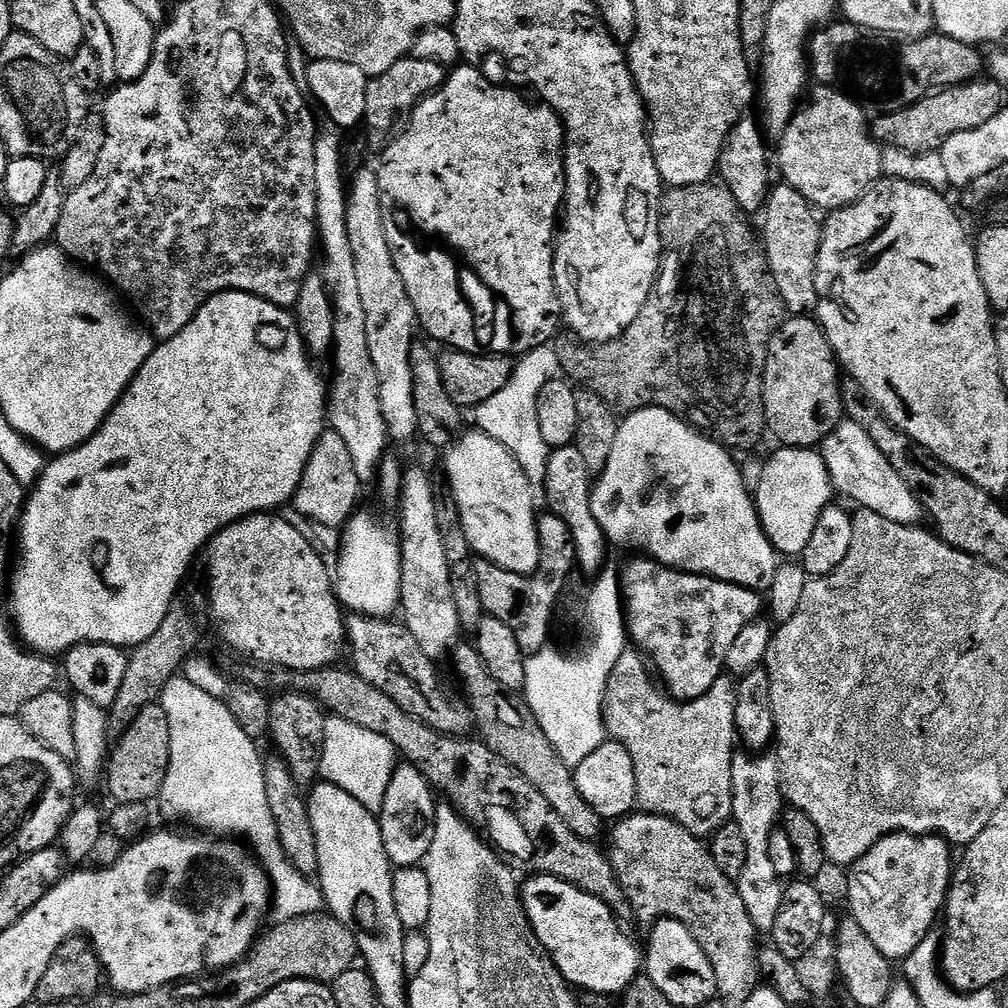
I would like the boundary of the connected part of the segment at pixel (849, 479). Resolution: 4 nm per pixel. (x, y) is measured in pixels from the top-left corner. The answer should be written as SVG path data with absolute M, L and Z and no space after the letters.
M847 418L840 421L839 426L827 436L822 445L822 455L826 462L826 470L832 479L833 489L840 492L856 506L866 510L874 510L874 514L882 514L882 518L890 518L890 522L919 525L922 520L922 509L918 498L910 490L906 482L890 466L886 454L874 446L874 438L858 426L858 422Z

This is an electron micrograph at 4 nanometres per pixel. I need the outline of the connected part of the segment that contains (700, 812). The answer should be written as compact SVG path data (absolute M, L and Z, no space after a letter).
M624 651L622 658L618 658L618 662L614 665L614 670L610 670L610 678L606 682L606 690L604 691L604 727L607 735L611 737L615 743L626 746L626 750L634 762L636 803L639 811L652 812L655 816L670 818L674 822L678 822L686 830L693 832L695 836L701 838L711 837L712 833L721 828L723 824L729 823L729 821L732 820L732 758L738 748L736 723L734 722L735 701L736 693L734 691L734 684L733 681L728 678L716 680L714 684L710 686L710 690L706 690L706 694L702 694L697 700L674 700L658 683L657 677L654 675L649 661L645 659L639 651Z

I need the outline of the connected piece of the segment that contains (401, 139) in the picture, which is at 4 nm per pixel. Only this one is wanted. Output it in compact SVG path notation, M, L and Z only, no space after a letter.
M453 67L449 71L442 87L412 111L403 132L385 147L388 149L384 152L384 161L378 167L376 177L382 190L386 238L390 242L398 274L402 274L402 282L406 282L406 294L410 294L410 302L414 302L416 318L423 331L425 328L438 343L444 344L440 346L447 346L458 352L469 352L475 356L491 354L519 358L525 352L545 347L551 341L548 339L562 328L560 293L556 290L552 254L554 237L558 232L558 217L564 203L564 125L560 123L559 116L543 103L528 105L518 93L491 84L479 72L479 67L460 67Z

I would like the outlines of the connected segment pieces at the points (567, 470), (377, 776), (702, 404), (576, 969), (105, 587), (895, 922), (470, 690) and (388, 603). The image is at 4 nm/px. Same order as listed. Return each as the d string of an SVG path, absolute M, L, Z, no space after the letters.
M575 445L558 447L549 451L546 464L546 482L542 494L546 496L547 508L551 515L562 518L568 527L575 542L577 569L589 576L603 571L606 560L608 543L605 532L594 518L592 508L592 474L587 469L583 455Z
M329 715L324 721L324 758L322 776L329 784L342 786L346 794L354 794L366 810L379 814L386 790L392 781L392 771L398 763L396 747L382 734L362 730L354 722L343 720L341 716Z
M722 182L668 188L660 197L658 209L660 246L662 249L660 272L646 298L646 306L642 306L638 318L634 318L634 322L630 322L627 330L608 344L589 346L575 338L568 338L565 344L557 343L555 349L558 354L561 373L569 381L581 380L584 383L581 385L587 391L598 393L617 413L627 414L643 408L661 408L667 412L673 412L685 424L691 424L693 428L711 436L717 444L723 444L729 450L737 450L736 448L755 449L752 447L763 436L766 436L768 426L764 413L764 367L768 357L768 347L774 334L786 319L786 309L778 294L778 286L774 282L772 272L768 269L768 259L764 256L761 241L758 239L757 233L756 236L752 233L748 220L749 217L738 206L738 202L734 202L734 194L730 194L730 190Z
M532 874L525 880L528 881L523 881L520 898L530 918L530 926L534 934L538 934L538 942L542 942L544 949L550 953L552 961L569 985L603 996L615 997L617 994L623 994L641 975L642 948L620 929L620 924L616 921L617 913L594 894L586 894L581 888L575 888L570 882L560 880L556 876Z
M220 292L210 297L181 332L174 334L174 338L157 343L150 358L146 358L142 370L138 370L135 378L128 383L128 389L112 407L112 413L104 419L104 425L74 450L49 459L40 481L27 493L18 525L20 561L17 564L15 561L10 576L10 615L19 639L31 651L49 658L67 654L79 644L113 644L115 648L128 650L146 642L146 638L150 638L150 634L162 626L162 618L166 618L166 614L177 603L176 591L192 559L199 552L201 555L202 549L217 532L229 524L235 524L237 520L243 520L245 516L268 514L280 510L280 507L283 509L295 497L310 454L326 430L330 392L325 377L324 380L320 377L319 370L311 362L295 315L289 309L279 308L248 292Z
M892 832L884 836L874 847L851 865L848 876L848 908L851 919L866 930L870 942L878 946L878 950L886 959L903 962L907 956L914 954L923 940L929 939L932 923L937 923L948 898L948 890L952 887L954 871L953 849L947 839L939 835L911 836L908 832Z
M458 642L454 645L450 661L452 660L452 668L456 671L461 686L464 687L462 696L472 709L475 731L477 733L480 731L479 739L490 750L494 750L494 754L498 754L498 758L507 762L515 772L522 774L526 782L530 782L534 790L538 790L538 794L542 794L542 798L546 798L546 802L554 806L554 814L558 814L558 818L562 818L562 822L566 822L566 826L570 826L570 830L574 830L578 838L599 841L602 818L593 810L590 802L586 802L586 798L578 794L573 769L569 768L566 762L562 762L558 750L550 746L550 738L542 734L542 726L538 726L527 703L506 691L494 679L494 674L486 670L486 662L482 662L482 654L478 654L475 643L464 643Z
M357 511L342 529L342 539L336 568L334 564L334 587L336 597L349 613L362 616L379 616L388 618L392 611L400 608L400 591L402 590L402 554L400 553L400 533L395 527L375 520L368 512Z

